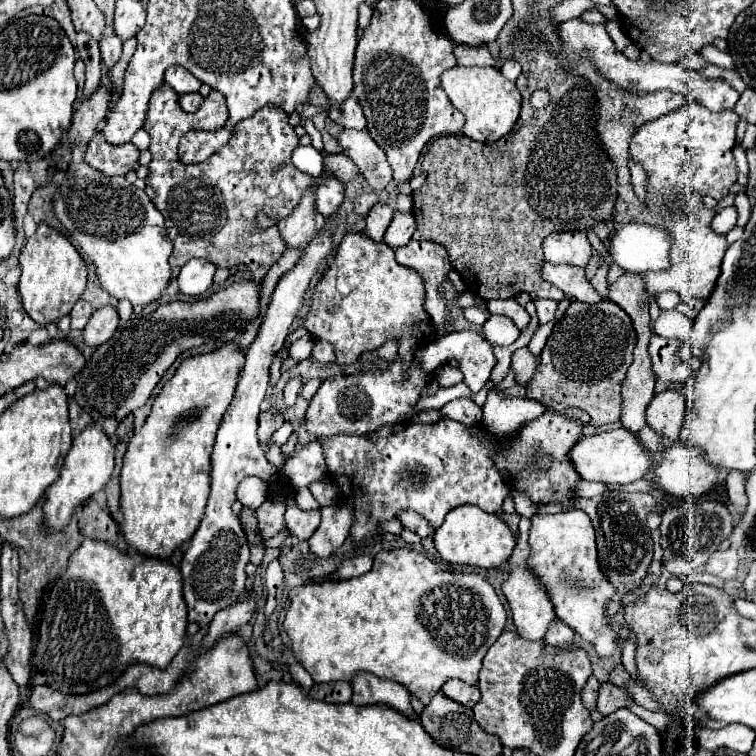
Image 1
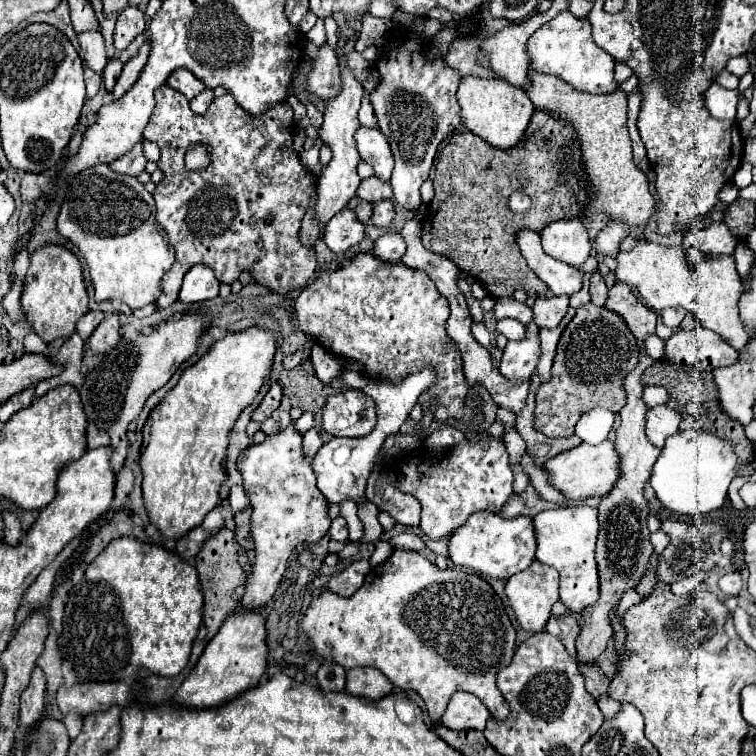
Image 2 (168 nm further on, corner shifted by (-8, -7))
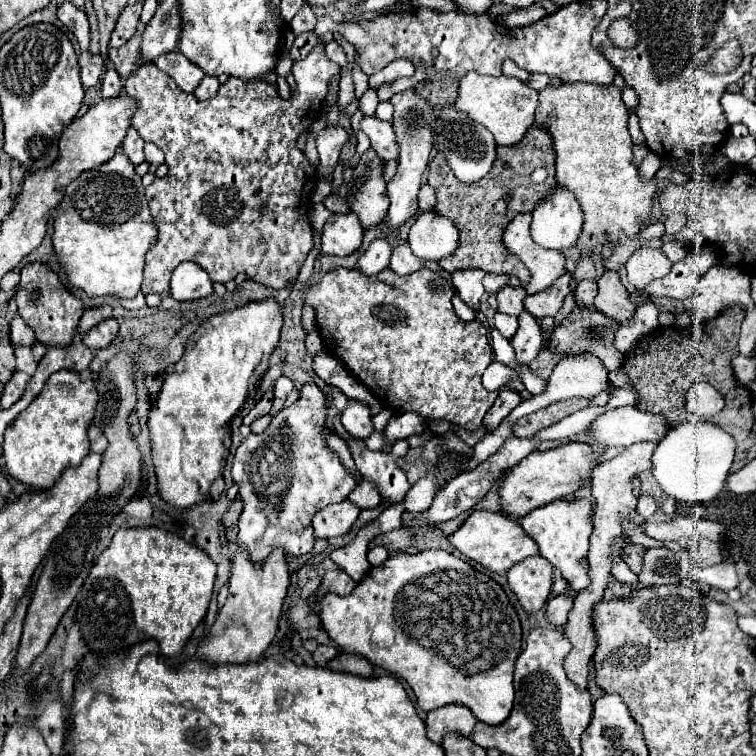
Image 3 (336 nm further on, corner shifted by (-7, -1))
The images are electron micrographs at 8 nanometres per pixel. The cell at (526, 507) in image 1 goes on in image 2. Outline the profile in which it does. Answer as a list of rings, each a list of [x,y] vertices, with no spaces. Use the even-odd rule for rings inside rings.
[[[474,513],[452,533],[448,541],[448,557],[458,567],[466,567],[488,577],[510,579],[534,561],[536,546],[532,517],[520,515],[516,519],[502,519],[494,513]]]

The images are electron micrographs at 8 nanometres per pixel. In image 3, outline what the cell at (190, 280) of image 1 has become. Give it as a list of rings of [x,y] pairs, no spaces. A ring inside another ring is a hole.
[[[191,261],[181,263],[171,275],[171,297],[175,301],[201,299],[213,293],[213,283],[201,267]]]

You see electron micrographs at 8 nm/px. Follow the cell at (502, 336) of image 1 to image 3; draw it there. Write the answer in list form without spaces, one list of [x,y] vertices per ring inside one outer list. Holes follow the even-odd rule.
[[[497,311],[493,317],[493,325],[505,339],[511,339],[517,331],[517,317],[509,317],[509,315]]]

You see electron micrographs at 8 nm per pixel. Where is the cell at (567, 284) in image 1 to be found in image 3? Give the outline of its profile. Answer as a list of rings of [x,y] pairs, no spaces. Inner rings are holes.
[[[519,213],[507,225],[503,233],[503,243],[507,251],[517,255],[523,261],[523,265],[529,269],[531,277],[527,281],[527,293],[533,295],[539,293],[541,289],[547,289],[567,269],[561,251],[543,249],[531,239],[529,225],[531,225],[531,213]]]

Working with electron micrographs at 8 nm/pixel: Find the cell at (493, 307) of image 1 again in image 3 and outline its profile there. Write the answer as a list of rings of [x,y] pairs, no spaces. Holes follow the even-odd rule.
[[[503,287],[497,293],[499,301],[499,311],[507,315],[519,315],[523,311],[523,299],[525,299],[525,289],[523,287]]]

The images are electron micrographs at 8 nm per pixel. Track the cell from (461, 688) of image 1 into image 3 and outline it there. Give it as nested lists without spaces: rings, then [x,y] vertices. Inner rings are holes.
[[[445,705],[445,707],[433,709],[427,713],[427,719],[425,719],[427,737],[437,745],[441,745],[443,737],[451,731],[463,737],[469,737],[475,723],[477,723],[475,715],[461,705]]]

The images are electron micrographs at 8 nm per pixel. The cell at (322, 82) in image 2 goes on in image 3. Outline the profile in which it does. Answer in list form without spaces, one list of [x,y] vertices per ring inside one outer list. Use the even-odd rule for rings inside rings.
[[[317,47],[305,59],[293,63],[297,87],[291,89],[289,99],[281,99],[277,85],[263,79],[243,81],[229,77],[215,97],[199,101],[193,93],[183,93],[173,79],[155,69],[153,63],[147,63],[137,75],[127,79],[127,95],[137,101],[131,125],[139,131],[143,141],[155,143],[165,153],[165,163],[169,165],[167,177],[155,179],[145,187],[145,199],[157,227],[157,241],[145,255],[141,285],[145,295],[167,295],[171,273],[183,261],[197,263],[209,273],[211,281],[217,283],[227,283],[239,273],[275,289],[295,281],[313,247],[313,227],[307,219],[307,209],[309,195],[317,183],[317,169],[309,163],[305,153],[299,151],[297,139],[318,119],[331,79],[339,73],[341,67],[325,57],[323,47]]]

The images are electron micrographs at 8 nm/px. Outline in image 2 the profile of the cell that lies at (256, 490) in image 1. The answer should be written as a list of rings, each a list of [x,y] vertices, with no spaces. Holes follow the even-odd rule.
[[[234,485],[230,489],[228,501],[230,501],[232,513],[238,513],[238,511],[244,511],[244,509],[250,507],[250,497],[248,497],[248,493],[246,493],[246,489],[242,485]]]

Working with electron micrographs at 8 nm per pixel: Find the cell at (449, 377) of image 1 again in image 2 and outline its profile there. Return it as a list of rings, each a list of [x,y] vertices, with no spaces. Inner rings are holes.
[[[372,253],[354,255],[344,267],[326,279],[316,279],[296,299],[296,317],[300,329],[312,335],[326,351],[344,359],[356,359],[366,365],[372,379],[402,381],[402,377],[430,365],[436,369],[436,383],[422,393],[420,403],[426,409],[438,397],[436,421],[448,419],[482,421],[480,409],[470,409],[466,397],[470,387],[464,381],[462,357],[458,347],[446,337],[446,319],[450,315],[448,301],[438,293],[434,281],[404,263],[384,263]]]

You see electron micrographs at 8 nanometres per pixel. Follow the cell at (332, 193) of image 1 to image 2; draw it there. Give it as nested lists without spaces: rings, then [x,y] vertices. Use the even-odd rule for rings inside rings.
[[[344,207],[326,225],[324,241],[334,253],[344,253],[348,247],[364,239],[364,225],[358,221],[352,209]]]

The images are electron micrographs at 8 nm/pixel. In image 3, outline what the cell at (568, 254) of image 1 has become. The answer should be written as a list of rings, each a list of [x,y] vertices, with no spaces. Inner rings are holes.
[[[555,185],[555,189],[533,209],[531,221],[531,237],[541,247],[549,249],[569,249],[581,235],[583,211],[575,199],[575,195],[563,187]]]

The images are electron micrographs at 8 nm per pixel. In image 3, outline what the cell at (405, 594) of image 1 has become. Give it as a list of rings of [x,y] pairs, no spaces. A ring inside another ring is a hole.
[[[437,549],[437,551],[421,551],[421,553],[413,553],[413,555],[395,553],[383,565],[371,567],[369,573],[365,575],[365,579],[353,589],[351,595],[341,597],[341,595],[335,595],[335,593],[327,593],[323,597],[323,601],[321,601],[321,613],[319,613],[319,617],[321,617],[323,629],[329,633],[329,637],[337,645],[341,645],[345,651],[363,655],[371,663],[381,665],[383,669],[395,673],[401,679],[405,679],[411,685],[413,693],[417,695],[417,705],[423,711],[433,711],[433,709],[439,709],[443,705],[459,703],[459,705],[465,705],[467,709],[471,709],[473,715],[477,717],[477,721],[487,723],[487,725],[501,725],[509,717],[511,707],[513,707],[513,697],[515,697],[515,689],[513,689],[513,667],[515,667],[515,661],[517,661],[517,657],[521,653],[521,623],[519,623],[519,617],[517,617],[511,601],[507,599],[505,591],[501,589],[501,585],[497,581],[493,581],[491,577],[487,577],[481,571],[477,573],[469,563],[465,563],[459,557],[455,557],[453,553],[447,553],[443,549]]]

